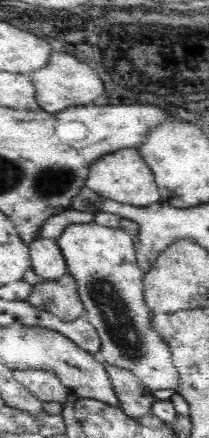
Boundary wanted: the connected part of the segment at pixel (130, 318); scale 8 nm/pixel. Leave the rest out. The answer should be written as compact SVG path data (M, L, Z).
M95 221L84 224L72 224L57 237L60 249L66 258L69 272L75 277L79 287L79 296L87 311L88 319L98 330L101 339L101 361L128 369L140 377L150 390L174 390L177 392L179 374L173 365L172 353L166 342L150 328L152 311L144 304L142 296L142 275L144 272L136 262L136 251L131 233L120 227L104 227Z

